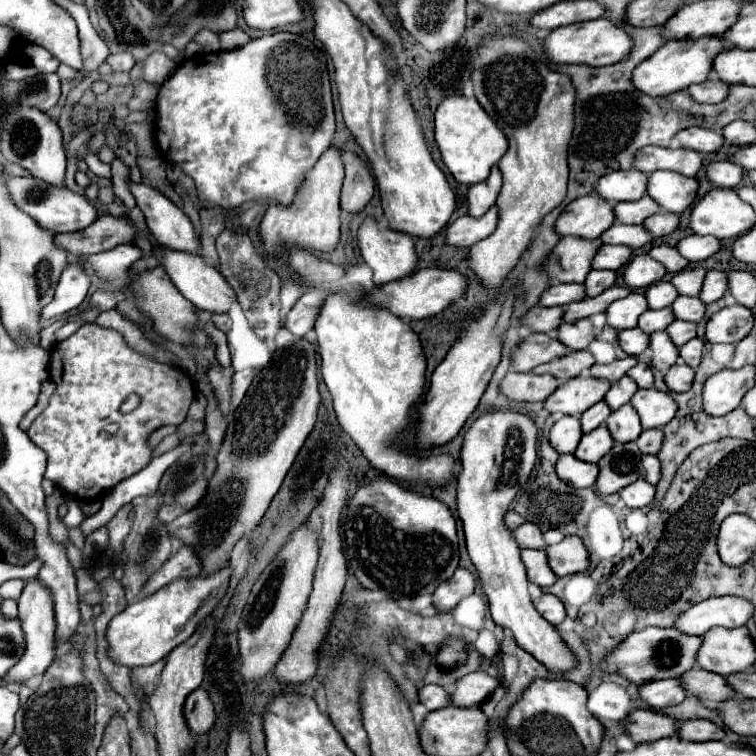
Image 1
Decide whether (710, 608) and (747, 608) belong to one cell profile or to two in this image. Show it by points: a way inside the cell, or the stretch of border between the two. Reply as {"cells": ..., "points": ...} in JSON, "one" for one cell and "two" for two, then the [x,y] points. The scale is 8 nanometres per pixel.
{"cells":"one","points":[[729,606]]}

